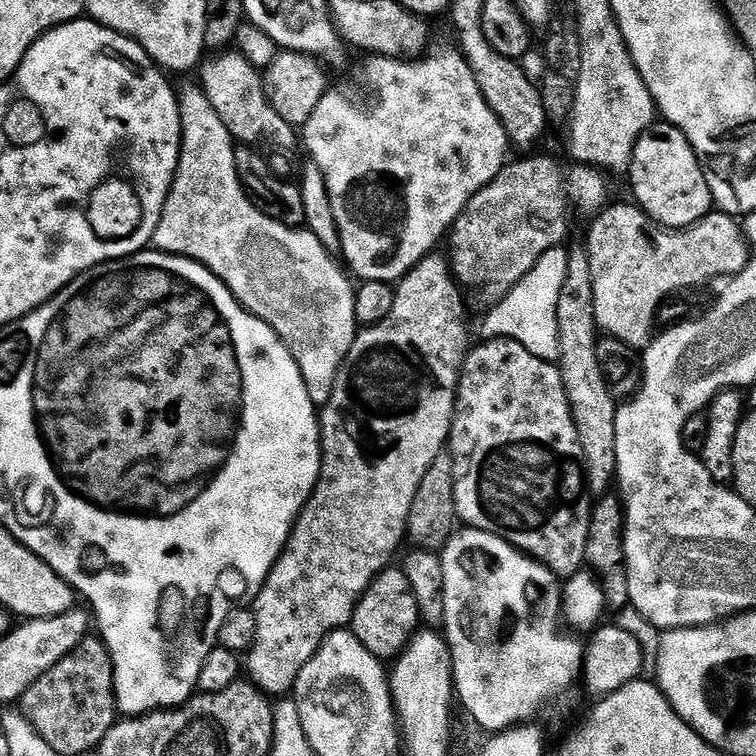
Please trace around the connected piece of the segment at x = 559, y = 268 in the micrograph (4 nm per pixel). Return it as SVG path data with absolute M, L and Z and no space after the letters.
M563 247L542 254L534 268L493 307L496 309L485 320L483 335L489 340L513 340L526 346L526 350L538 358L559 361L561 348L557 311L568 272L568 253Z

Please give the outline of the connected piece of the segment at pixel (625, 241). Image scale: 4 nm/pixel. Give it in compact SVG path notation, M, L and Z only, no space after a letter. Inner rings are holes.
M635 203L616 204L604 208L591 222L592 230L586 234L586 243L593 272L594 314L599 331L605 337L620 340L633 350L639 350L653 343L652 327L656 324L656 315L660 312L664 300L675 292L684 292L687 288L696 288L715 276L732 278L743 271L750 263L750 245L744 239L741 221L726 212L713 210L691 228L673 230L663 228L651 220Z

